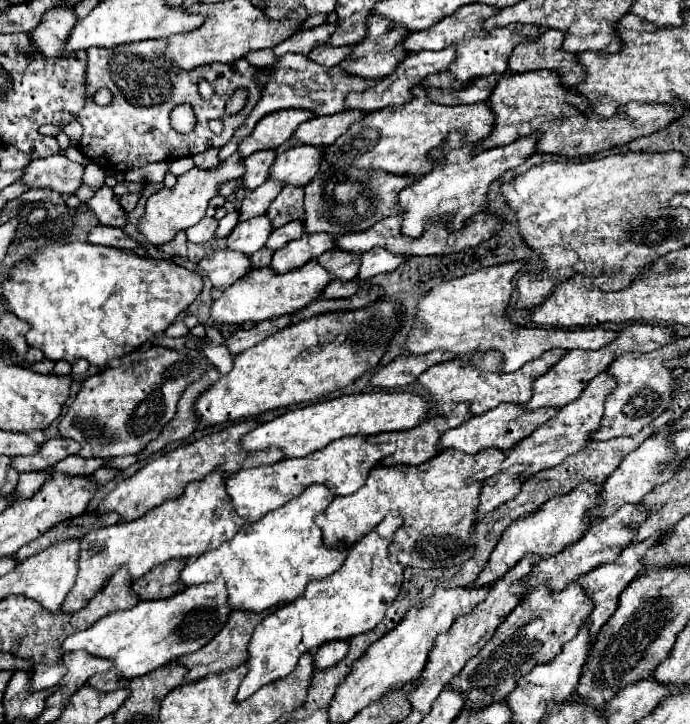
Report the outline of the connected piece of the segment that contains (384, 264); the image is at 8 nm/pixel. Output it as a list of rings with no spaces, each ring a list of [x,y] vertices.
[[[372,248],[370,252],[360,256],[360,272],[358,272],[358,280],[368,280],[376,274],[384,274],[384,272],[392,272],[394,268],[398,268],[406,258],[404,256],[396,256],[386,252],[384,248]]]

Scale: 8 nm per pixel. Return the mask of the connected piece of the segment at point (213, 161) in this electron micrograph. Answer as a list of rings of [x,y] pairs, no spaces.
[[[208,150],[204,154],[194,156],[192,160],[194,160],[194,166],[200,168],[200,170],[214,170],[214,168],[220,166],[220,162],[218,162],[216,156],[218,156],[218,150]]]

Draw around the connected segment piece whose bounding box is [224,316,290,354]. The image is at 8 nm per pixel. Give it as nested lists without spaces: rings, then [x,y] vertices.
[[[282,316],[282,318],[276,318],[276,320],[260,322],[260,324],[256,324],[256,326],[250,328],[250,330],[238,330],[238,332],[234,332],[228,340],[224,340],[224,344],[228,346],[228,350],[230,350],[232,354],[240,354],[240,352],[252,348],[254,344],[262,342],[266,336],[274,334],[276,330],[286,328],[288,322],[290,322],[290,316]]]

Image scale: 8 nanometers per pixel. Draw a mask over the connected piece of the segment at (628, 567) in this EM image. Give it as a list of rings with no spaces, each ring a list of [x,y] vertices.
[[[656,532],[656,534],[652,534],[648,540],[642,540],[642,542],[638,542],[638,544],[628,544],[628,546],[620,552],[620,556],[618,556],[614,562],[610,562],[610,564],[600,564],[598,568],[590,570],[586,576],[582,576],[582,578],[578,580],[578,582],[582,584],[582,588],[588,592],[588,596],[594,600],[594,610],[592,610],[592,614],[590,614],[590,636],[592,636],[592,638],[594,638],[596,632],[608,622],[608,618],[616,612],[620,592],[622,592],[640,572],[644,572],[646,566],[642,564],[642,560],[644,560],[644,556],[646,556],[646,550],[648,550],[650,546],[654,546],[660,536],[662,536],[662,534]]]

